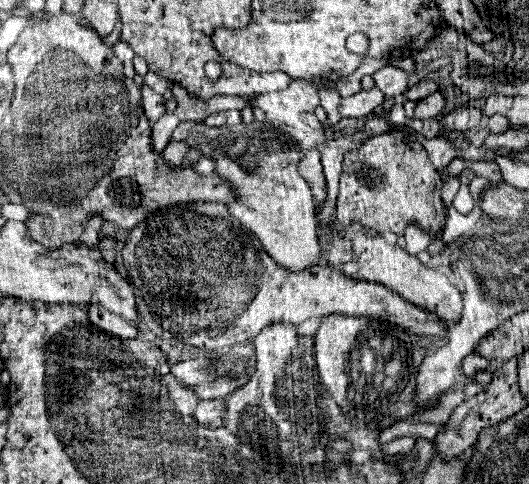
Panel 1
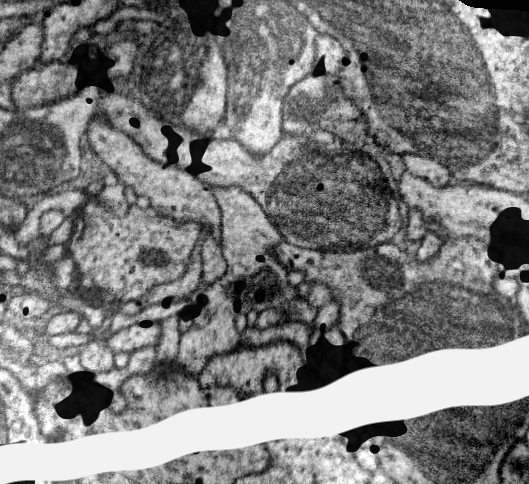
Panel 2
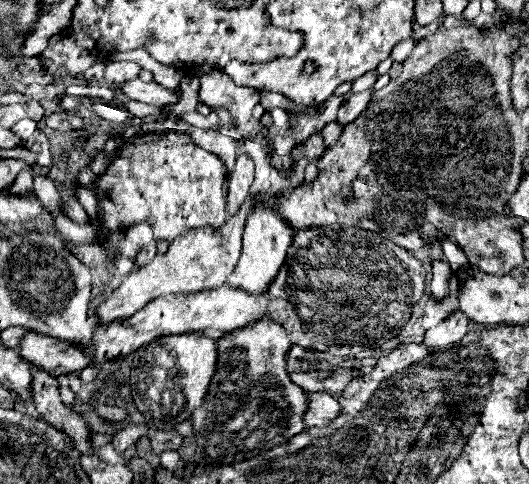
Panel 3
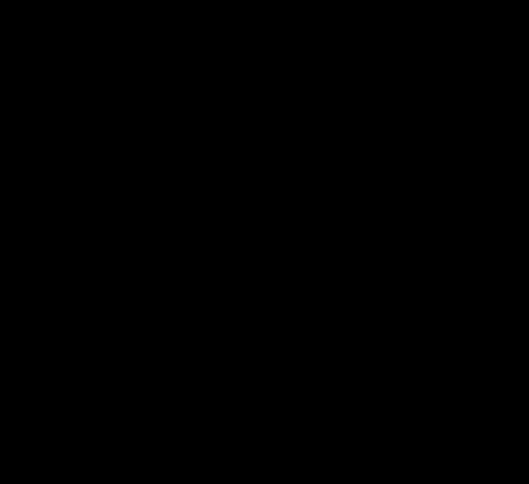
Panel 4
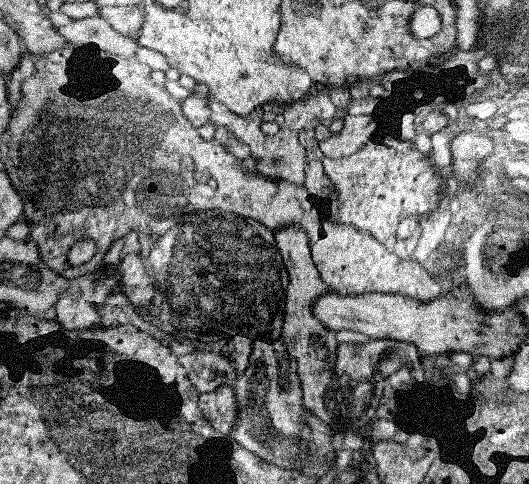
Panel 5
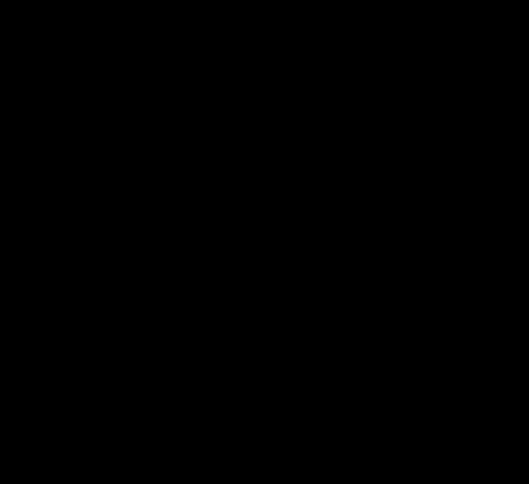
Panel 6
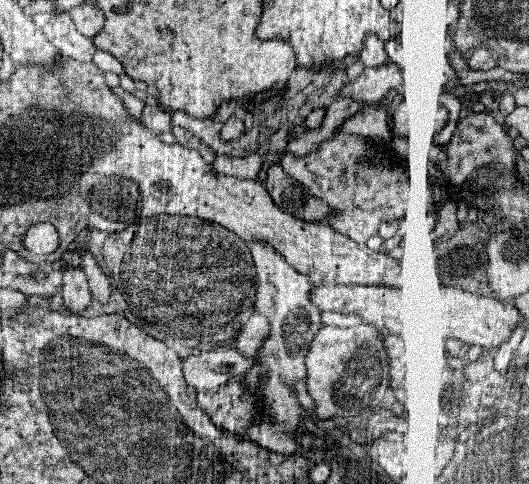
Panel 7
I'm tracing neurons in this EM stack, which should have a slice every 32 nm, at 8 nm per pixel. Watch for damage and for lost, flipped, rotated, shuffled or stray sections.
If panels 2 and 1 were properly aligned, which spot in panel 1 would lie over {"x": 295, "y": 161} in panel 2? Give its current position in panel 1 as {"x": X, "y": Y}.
{"x": 238, "y": 319}

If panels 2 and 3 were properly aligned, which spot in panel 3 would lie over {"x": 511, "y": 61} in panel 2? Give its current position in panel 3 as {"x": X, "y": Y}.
{"x": 485, "y": 456}

